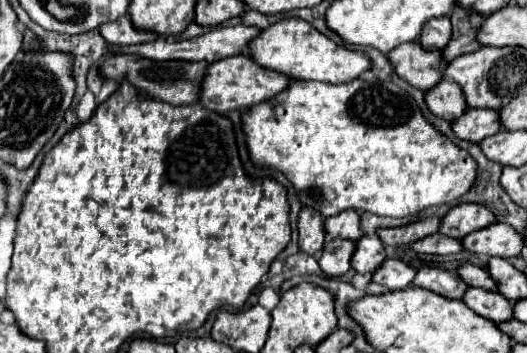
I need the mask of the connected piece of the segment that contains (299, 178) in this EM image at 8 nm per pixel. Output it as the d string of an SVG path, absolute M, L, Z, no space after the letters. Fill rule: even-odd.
M293 80L283 92L279 92L277 96L259 102L257 106L247 108L245 114L241 114L241 122L243 122L243 132L247 134L247 150L251 156L251 162L257 168L271 168L271 170L279 170L281 174L287 176L287 180L293 184L295 194L299 198L299 202L303 204L303 208L313 208L317 210L321 216L329 218L335 216L343 210L365 210L365 212L373 212L379 216L393 216L393 218L401 218L401 216L413 216L419 214L421 210L429 208L429 206L437 206L437 204L445 204L445 202L453 202L459 196L463 196L469 186L473 186L473 178L477 174L477 164L473 162L473 158L469 158L469 154L465 154L465 150L457 150L457 146L453 146L453 142L449 142L445 136L441 136L429 122L425 122L421 110L417 108L417 104L413 102L411 96L401 94L401 88L395 86L393 82L369 82L369 80L353 80L353 82L345 82L345 84L319 84L315 81Z

